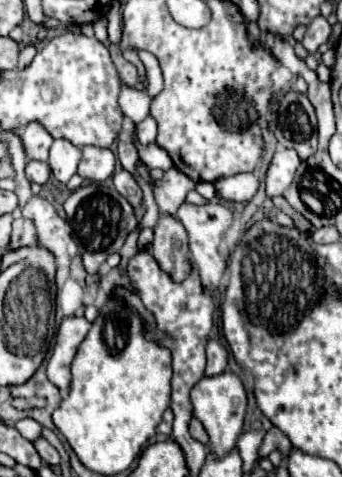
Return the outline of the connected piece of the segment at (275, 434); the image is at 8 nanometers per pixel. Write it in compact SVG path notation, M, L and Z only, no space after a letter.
M270 427L270 429L266 431L266 435L264 435L264 441L262 441L262 447L260 447L258 455L260 455L260 457L268 457L274 449L278 449L284 457L288 457L290 451L292 451L292 443L290 443L290 439L288 439L280 429Z

